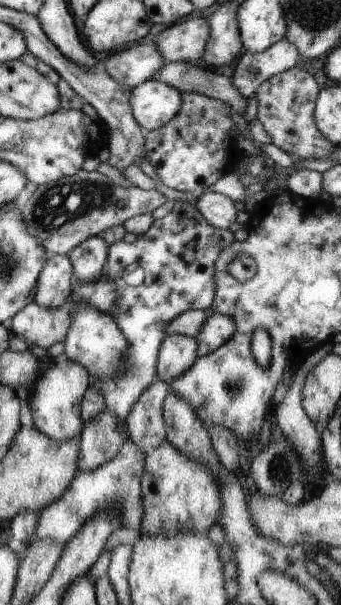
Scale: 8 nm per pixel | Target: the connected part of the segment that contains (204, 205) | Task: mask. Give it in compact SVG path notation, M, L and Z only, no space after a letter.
M215 192L200 194L195 203L197 211L203 215L213 227L227 230L235 219L234 201Z

